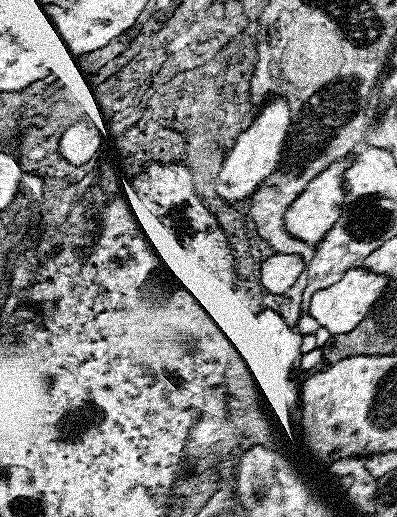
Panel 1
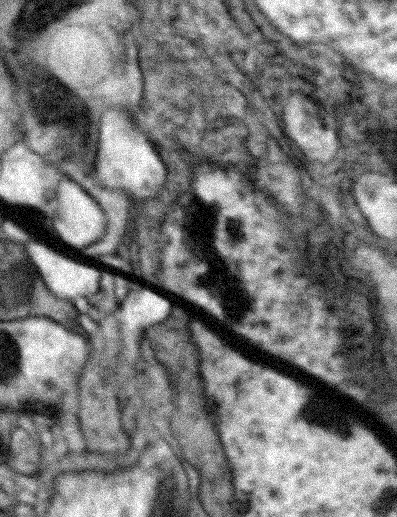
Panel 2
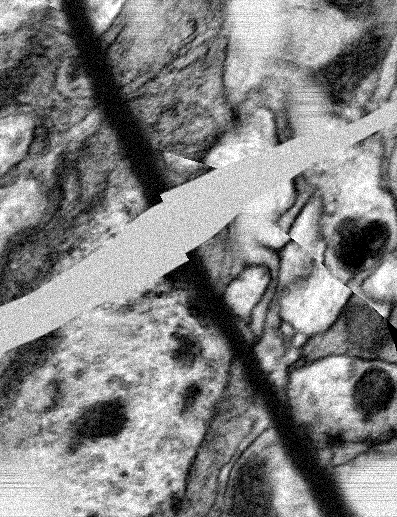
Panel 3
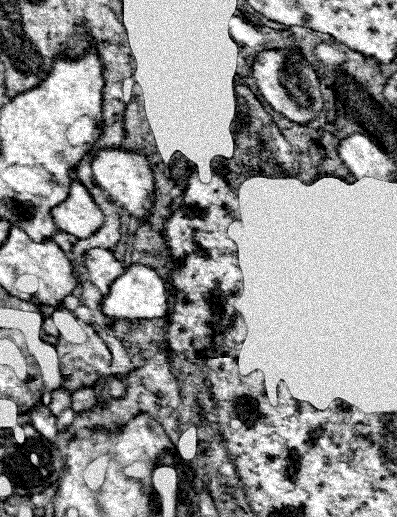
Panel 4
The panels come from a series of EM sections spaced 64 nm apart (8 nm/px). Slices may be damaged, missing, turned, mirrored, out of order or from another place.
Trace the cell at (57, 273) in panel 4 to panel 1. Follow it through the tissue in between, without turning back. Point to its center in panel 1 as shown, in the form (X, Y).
(342, 306)

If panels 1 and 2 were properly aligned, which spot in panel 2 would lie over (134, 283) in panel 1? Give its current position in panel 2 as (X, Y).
(259, 294)

